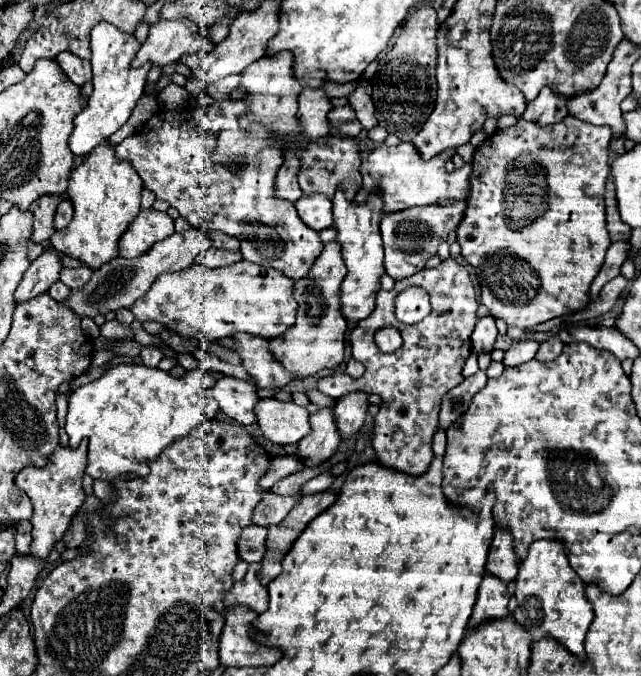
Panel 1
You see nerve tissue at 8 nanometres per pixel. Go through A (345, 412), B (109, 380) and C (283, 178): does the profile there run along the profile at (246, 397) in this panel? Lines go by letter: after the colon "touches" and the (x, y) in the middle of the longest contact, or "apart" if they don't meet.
A: apart
B: touches (211, 397)
C: apart

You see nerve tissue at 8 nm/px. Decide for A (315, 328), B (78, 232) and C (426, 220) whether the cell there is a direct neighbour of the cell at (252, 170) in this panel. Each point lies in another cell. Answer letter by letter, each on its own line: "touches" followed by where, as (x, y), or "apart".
A: touches (312, 264)
B: touches (131, 166)
C: apart

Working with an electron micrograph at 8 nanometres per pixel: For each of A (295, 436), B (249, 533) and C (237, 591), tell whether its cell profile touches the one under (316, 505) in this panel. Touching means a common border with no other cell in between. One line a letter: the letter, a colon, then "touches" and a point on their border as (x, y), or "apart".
A: apart
B: touches (265, 545)
C: touches (259, 576)

